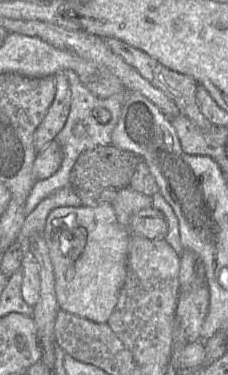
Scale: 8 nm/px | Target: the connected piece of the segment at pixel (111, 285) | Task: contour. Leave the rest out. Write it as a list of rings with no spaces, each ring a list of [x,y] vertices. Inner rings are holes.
[[[112,204],[55,208],[46,219],[44,238],[53,265],[59,308],[93,322],[107,323],[125,282],[129,253],[129,231],[119,223]]]

